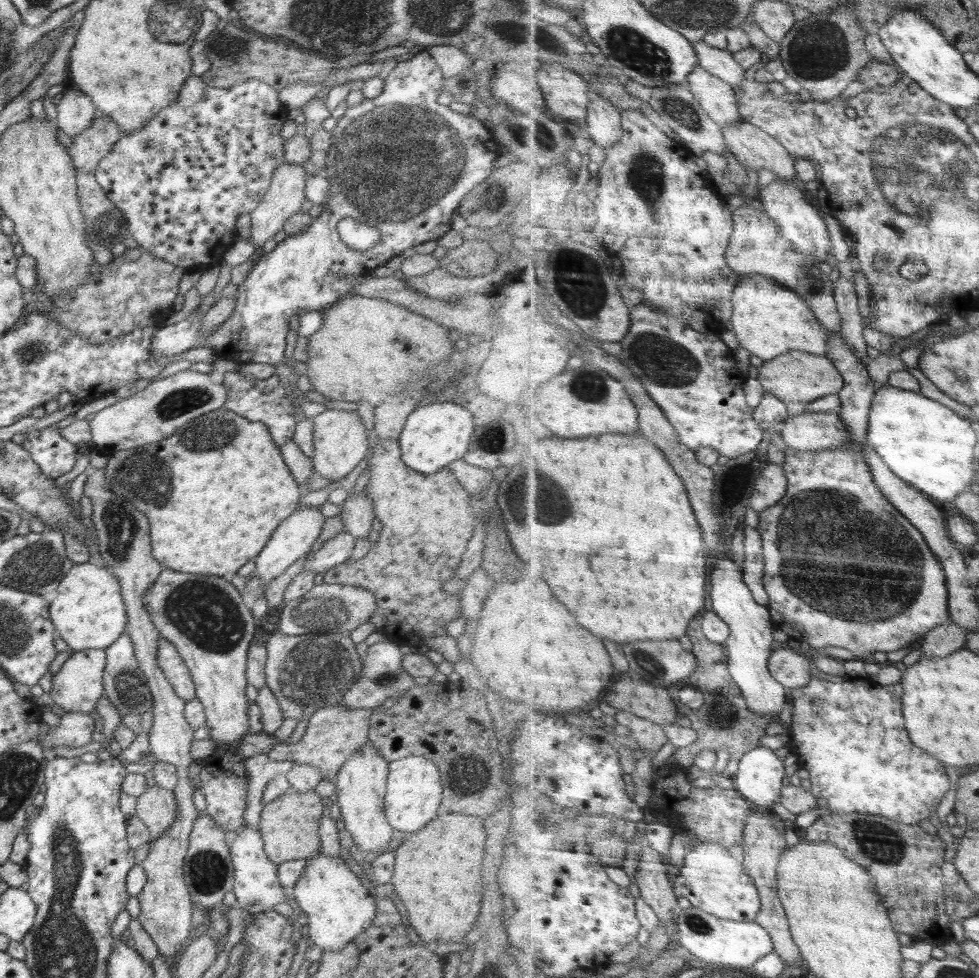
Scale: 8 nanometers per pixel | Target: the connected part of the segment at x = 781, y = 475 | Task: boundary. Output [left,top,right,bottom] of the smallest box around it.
[751,463,789,514]

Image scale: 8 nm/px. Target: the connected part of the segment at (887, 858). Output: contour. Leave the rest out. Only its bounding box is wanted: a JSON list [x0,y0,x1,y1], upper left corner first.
[805,812,954,946]

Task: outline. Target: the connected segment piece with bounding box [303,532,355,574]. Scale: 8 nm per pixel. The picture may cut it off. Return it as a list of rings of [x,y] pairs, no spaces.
[[[346,532],[335,534],[328,539],[315,553],[305,558],[303,569],[311,570],[318,574],[349,560],[355,538]]]

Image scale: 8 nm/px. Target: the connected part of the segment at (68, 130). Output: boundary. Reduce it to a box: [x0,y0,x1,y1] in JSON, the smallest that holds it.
[56,89,99,139]

